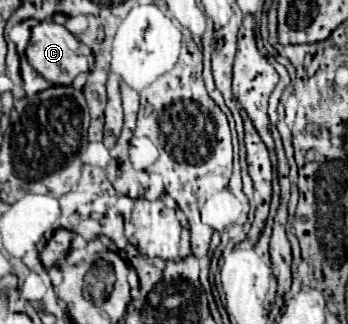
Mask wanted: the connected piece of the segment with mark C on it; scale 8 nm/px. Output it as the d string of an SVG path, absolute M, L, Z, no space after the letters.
M40 21L38 25L32 27L32 37L26 47L26 57L28 63L50 83L58 85L70 85L76 75L88 71L88 61L86 55L80 51L80 41L64 27L54 21Z

